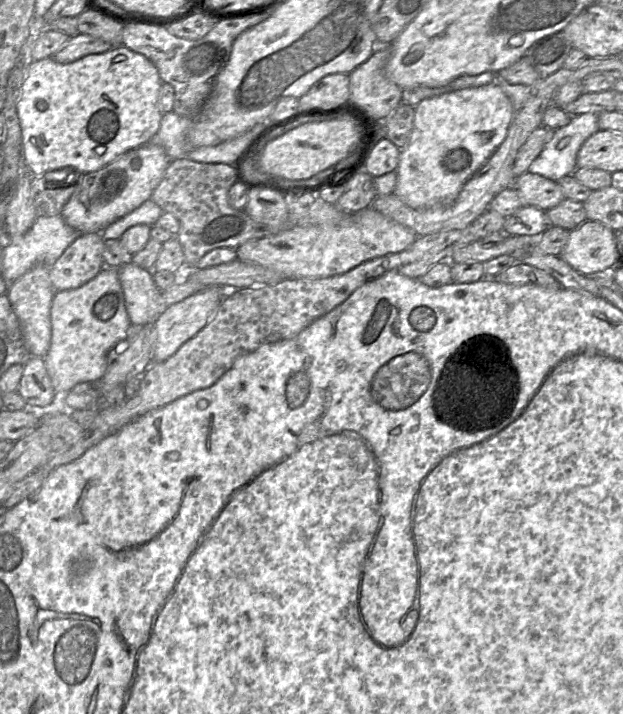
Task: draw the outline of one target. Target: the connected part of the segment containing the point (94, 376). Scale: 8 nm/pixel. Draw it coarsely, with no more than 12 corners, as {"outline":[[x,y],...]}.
{"outline":[[118,269],[57,291],[56,394],[97,383],[130,326]]}

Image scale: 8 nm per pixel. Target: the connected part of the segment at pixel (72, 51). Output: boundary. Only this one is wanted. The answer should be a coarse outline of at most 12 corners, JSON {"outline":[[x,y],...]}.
{"outline":[[94,36],[70,37],[52,58],[66,64],[114,46]]}

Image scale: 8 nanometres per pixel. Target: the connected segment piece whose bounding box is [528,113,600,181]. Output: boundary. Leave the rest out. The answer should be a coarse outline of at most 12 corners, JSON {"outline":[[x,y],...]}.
{"outline":[[598,114],[552,131],[528,171],[553,181],[577,169]]}

